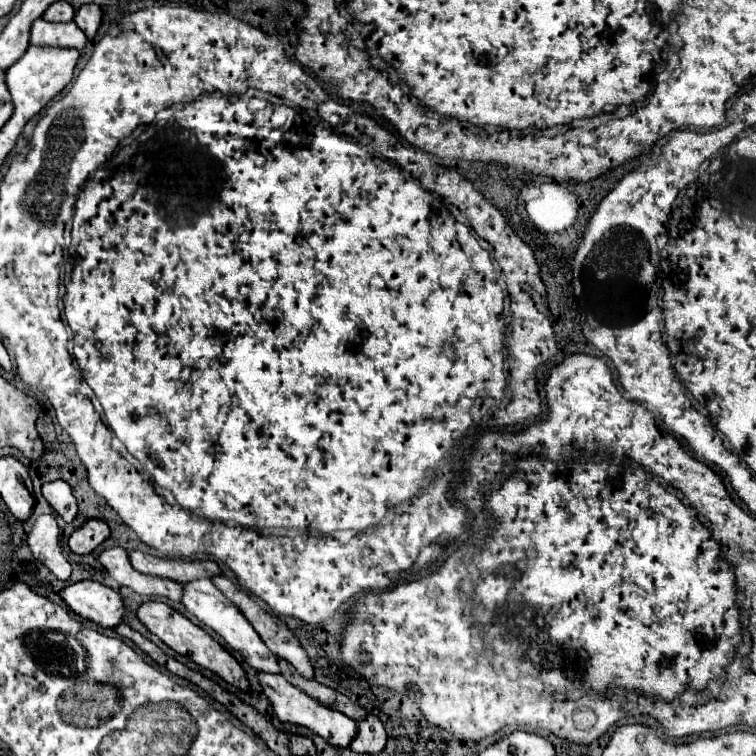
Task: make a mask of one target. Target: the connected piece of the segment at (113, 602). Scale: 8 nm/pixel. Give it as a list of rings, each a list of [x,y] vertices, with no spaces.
[[[76,582],[60,592],[60,598],[70,610],[86,620],[100,624],[102,628],[114,628],[122,622],[124,602],[122,596],[100,582]]]

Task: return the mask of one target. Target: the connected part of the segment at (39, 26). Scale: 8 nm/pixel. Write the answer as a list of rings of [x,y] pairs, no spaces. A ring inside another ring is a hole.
[[[38,18],[32,24],[30,44],[34,46],[58,46],[58,48],[76,48],[82,50],[86,46],[86,34],[74,24],[54,24]]]

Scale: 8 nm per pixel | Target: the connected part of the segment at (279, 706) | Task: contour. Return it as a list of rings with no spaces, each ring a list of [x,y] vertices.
[[[258,674],[258,680],[264,688],[264,694],[268,696],[268,700],[272,702],[274,714],[278,716],[278,720],[282,724],[296,724],[296,726],[304,726],[308,730],[312,730],[314,734],[322,736],[330,746],[336,748],[348,748],[350,742],[356,736],[356,722],[348,716],[344,716],[342,712],[336,712],[332,708],[324,708],[320,702],[312,700],[310,696],[306,696],[304,692],[300,692],[298,688],[292,688],[292,684],[288,684],[284,680],[282,674],[272,676],[272,674]]]

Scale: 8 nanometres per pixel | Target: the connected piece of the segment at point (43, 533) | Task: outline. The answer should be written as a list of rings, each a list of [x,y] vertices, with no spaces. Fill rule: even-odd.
[[[42,514],[32,532],[28,534],[28,546],[34,554],[34,558],[44,564],[58,580],[68,580],[70,578],[70,564],[60,552],[58,544],[58,524],[56,518],[50,514]]]

